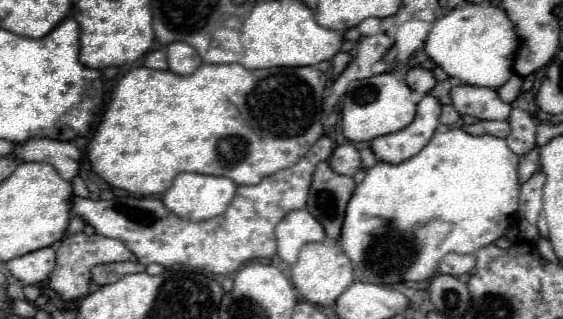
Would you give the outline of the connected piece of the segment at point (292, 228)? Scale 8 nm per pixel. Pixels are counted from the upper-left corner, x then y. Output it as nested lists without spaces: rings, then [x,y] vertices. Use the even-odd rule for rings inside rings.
[[[307,209],[291,211],[275,227],[275,235],[277,235],[277,247],[279,247],[277,255],[281,261],[289,265],[297,261],[297,255],[305,243],[327,239],[327,235],[323,233],[323,225],[319,225],[319,221],[315,221],[315,217],[307,213]]]

